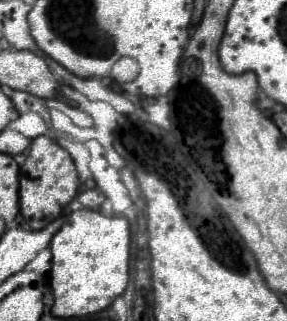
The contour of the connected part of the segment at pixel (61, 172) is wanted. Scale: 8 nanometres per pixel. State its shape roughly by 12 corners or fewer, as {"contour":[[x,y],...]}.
{"contour":[[45,135],[19,171],[19,211],[35,229],[77,195],[71,155]]}

